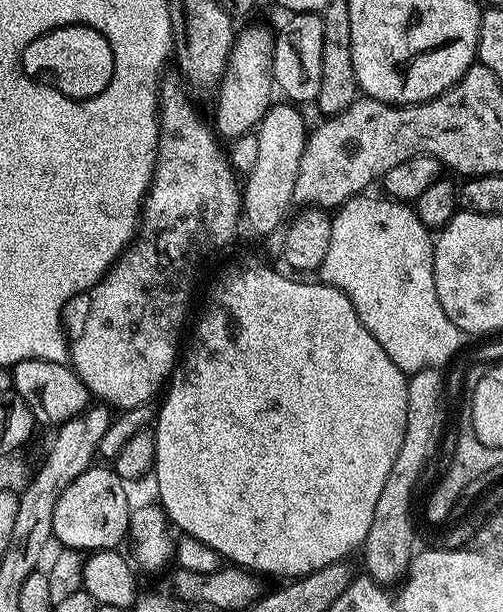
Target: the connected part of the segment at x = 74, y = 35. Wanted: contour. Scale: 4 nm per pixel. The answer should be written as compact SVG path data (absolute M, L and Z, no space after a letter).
M67 24L34 38L20 55L20 65L36 83L57 88L72 100L88 100L106 90L114 74L114 50L98 30L85 24Z

